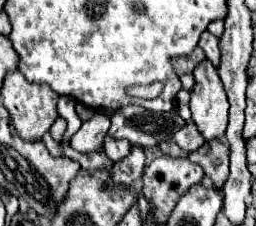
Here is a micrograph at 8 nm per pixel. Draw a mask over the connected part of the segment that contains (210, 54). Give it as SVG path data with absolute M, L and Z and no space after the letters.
M204 31L204 33L200 35L200 41L198 41L198 45L204 49L206 57L208 57L208 59L210 59L214 65L218 65L218 61L220 61L218 37L216 37L216 35L212 35L210 31Z

